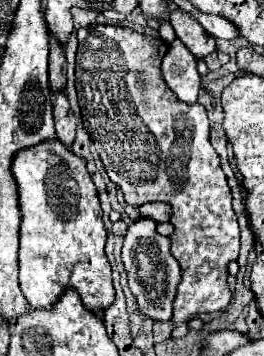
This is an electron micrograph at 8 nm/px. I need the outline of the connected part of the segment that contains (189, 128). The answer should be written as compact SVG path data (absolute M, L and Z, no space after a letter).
M92 24L78 30L78 54L76 54L76 90L78 98L86 102L90 98L92 110L84 114L86 132L92 136L96 152L110 176L110 180L122 190L128 204L146 202L166 202L172 206L172 218L176 232L170 236L172 254L182 266L182 280L173 304L171 338L182 338L188 332L188 320L202 312L224 310L232 300L232 290L228 286L228 264L238 260L240 252L240 230L236 212L232 208L232 190L220 168L220 156L210 144L210 122L202 104L184 104L166 86L160 62L166 54L168 44L160 38L146 38L132 28Z

